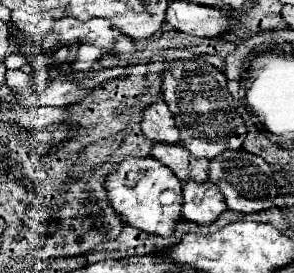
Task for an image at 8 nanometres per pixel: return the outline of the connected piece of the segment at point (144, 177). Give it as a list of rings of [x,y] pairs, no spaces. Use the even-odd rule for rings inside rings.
[[[125,159],[107,177],[105,187],[115,211],[127,225],[161,237],[167,237],[175,231],[175,225],[181,219],[181,181],[157,159]]]

